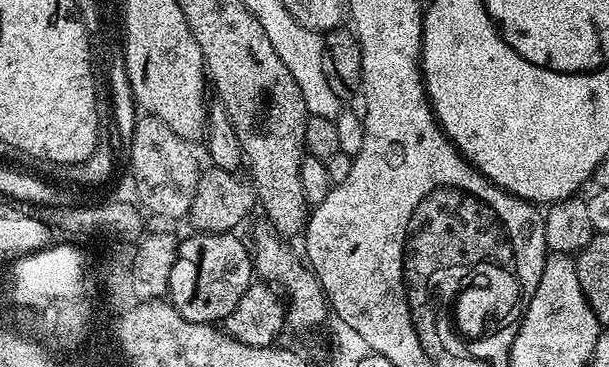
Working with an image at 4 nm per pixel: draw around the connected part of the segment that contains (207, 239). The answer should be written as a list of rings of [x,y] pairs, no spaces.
[[[220,231],[219,233],[190,234],[190,239],[182,238],[177,244],[177,256],[174,257],[174,268],[171,269],[168,298],[173,307],[187,317],[192,323],[220,324],[239,305],[239,297],[248,289],[255,279],[253,256],[247,243],[233,233]]]

